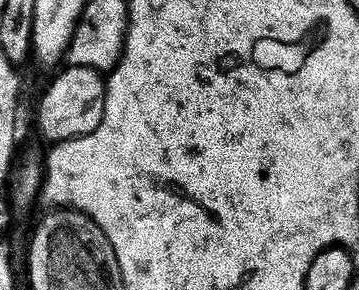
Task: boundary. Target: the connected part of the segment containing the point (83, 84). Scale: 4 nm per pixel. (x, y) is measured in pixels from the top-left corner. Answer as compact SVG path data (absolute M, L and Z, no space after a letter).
M67 64L65 68L57 70L59 73L47 83L38 101L38 133L46 143L88 135L88 131L96 131L96 127L100 127L100 119L104 115L106 82L103 74L92 67Z

